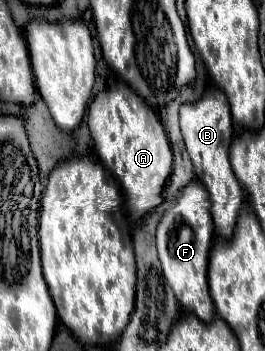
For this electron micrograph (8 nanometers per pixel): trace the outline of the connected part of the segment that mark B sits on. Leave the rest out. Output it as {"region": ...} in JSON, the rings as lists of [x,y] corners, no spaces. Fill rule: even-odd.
{"region":[[[211,86],[203,94],[201,100],[181,106],[179,120],[181,120],[185,148],[187,148],[191,162],[193,162],[193,168],[195,168],[195,176],[197,176],[197,180],[203,182],[203,186],[209,192],[215,234],[219,238],[231,238],[231,234],[235,230],[237,216],[239,216],[239,208],[243,202],[243,190],[241,190],[239,182],[231,170],[231,164],[229,164],[229,144],[233,138],[229,102],[219,88]]]}

